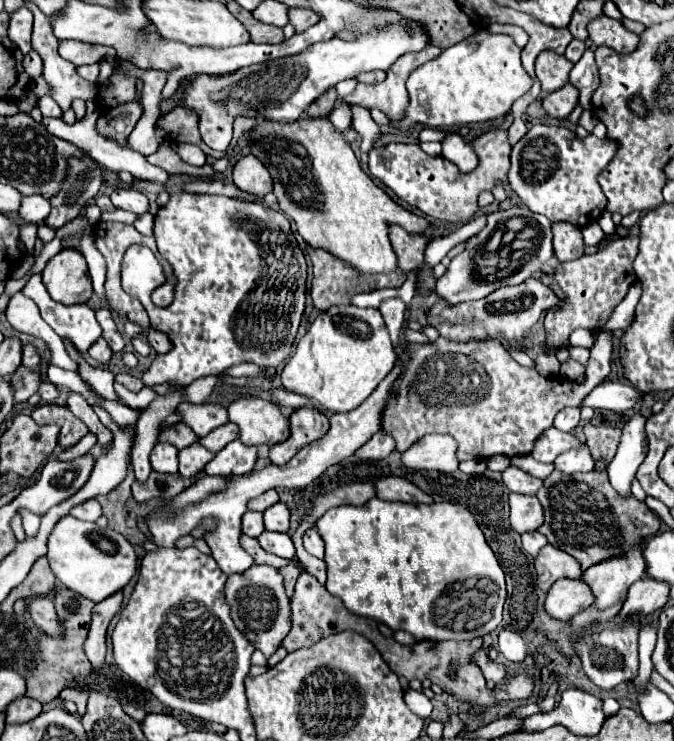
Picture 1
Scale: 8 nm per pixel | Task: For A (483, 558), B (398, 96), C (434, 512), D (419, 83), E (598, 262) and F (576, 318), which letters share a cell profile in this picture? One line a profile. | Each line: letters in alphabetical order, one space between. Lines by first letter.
A C
B
D
E F

